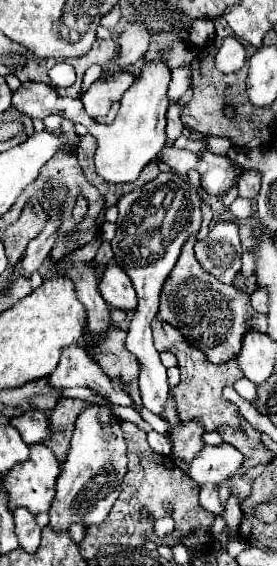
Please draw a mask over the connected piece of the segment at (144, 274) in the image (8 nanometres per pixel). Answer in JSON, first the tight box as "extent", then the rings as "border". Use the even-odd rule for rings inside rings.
{"extent":[112,172,204,416],"border":[[[162,172],[148,184],[134,188],[132,192],[124,194],[118,200],[118,210],[120,210],[116,222],[118,230],[112,240],[114,262],[120,268],[124,268],[138,294],[138,308],[128,328],[126,348],[132,354],[136,354],[140,360],[138,384],[140,384],[142,402],[156,416],[162,416],[168,402],[168,378],[166,378],[166,368],[160,362],[158,350],[152,344],[152,320],[158,314],[162,286],[170,276],[172,268],[176,266],[182,246],[202,226],[202,204],[204,200],[200,192],[194,190],[190,182],[186,180],[162,182]]]}

